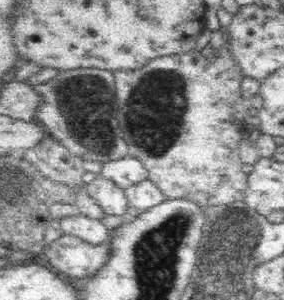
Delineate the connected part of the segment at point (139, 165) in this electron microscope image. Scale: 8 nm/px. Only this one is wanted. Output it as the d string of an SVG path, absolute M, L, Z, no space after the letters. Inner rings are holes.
M129 155L105 162L102 164L100 174L123 189L149 180L147 168L143 162Z

